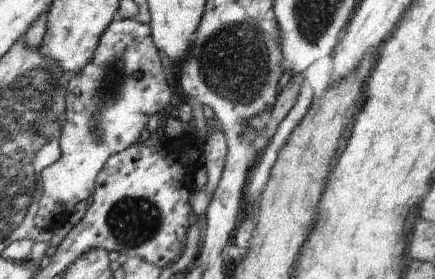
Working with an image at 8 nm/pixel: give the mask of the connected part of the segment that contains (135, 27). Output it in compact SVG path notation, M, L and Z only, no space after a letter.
M122 19L119 21L112 21L100 35L100 40L96 45L96 50L93 52L92 61L88 61L78 72L73 74L73 77L68 82L67 95L65 96L65 123L62 125L61 133L59 136L61 155L60 158L53 164L43 168L38 176L41 178L41 183L43 186L43 193L39 202L39 209L37 215L34 217L33 223L41 231L53 231L55 228L60 228L63 224L68 222L74 206L82 200L89 200L92 194L96 177L102 168L104 168L104 163L108 160L109 156L114 156L114 154L122 152L125 148L131 146L132 143L138 141L140 138L140 132L144 130L147 126L148 119L150 115L156 114L156 112L164 112L170 109L170 98L172 98L172 91L169 86L170 78L164 73L164 68L160 61L160 56L158 55L158 49L154 44L153 38L151 37L150 25L140 23L136 19Z

